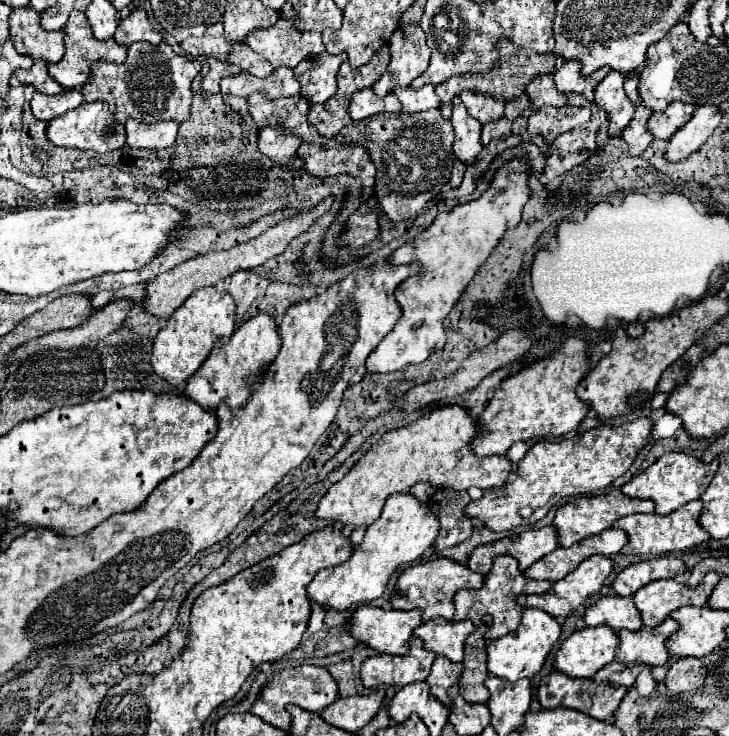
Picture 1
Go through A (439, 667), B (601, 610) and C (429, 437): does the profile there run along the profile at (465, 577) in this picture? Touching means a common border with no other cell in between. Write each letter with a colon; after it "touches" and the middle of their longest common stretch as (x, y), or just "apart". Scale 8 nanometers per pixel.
A: apart
B: apart
C: apart

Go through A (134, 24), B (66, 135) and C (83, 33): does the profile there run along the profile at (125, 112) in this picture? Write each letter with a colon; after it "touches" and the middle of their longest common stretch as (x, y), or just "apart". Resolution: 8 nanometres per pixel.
A: touches (146, 42)
B: touches (108, 108)
C: touches (105, 59)

